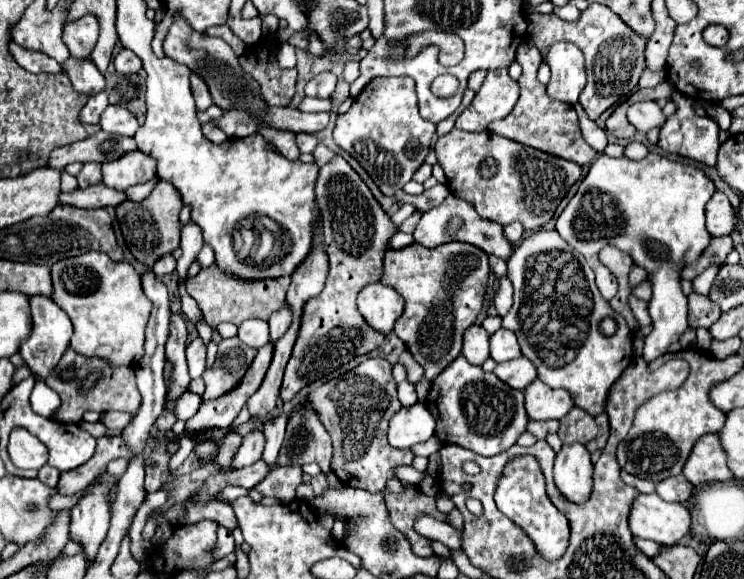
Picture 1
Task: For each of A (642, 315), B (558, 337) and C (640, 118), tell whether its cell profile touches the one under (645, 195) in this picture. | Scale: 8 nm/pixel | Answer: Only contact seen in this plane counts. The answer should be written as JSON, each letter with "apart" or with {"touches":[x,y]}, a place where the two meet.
{"A":{"touches":[649,313]},"B":{"touches":[585,261]},"C":"apart"}

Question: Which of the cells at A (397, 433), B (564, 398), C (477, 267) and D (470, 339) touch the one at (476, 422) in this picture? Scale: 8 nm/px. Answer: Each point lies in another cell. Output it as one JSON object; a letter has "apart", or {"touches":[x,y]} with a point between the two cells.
{"A":{"touches":[433,416]},"B":{"touches":[524,405]},"C":{"touches":[446,367]},"D":{"touches":[469,362]}}

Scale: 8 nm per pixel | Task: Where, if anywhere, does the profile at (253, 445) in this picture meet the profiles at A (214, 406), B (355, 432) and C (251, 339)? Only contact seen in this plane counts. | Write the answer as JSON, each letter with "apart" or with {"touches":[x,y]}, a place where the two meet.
{"A":"apart","B":"apart","C":"apart"}

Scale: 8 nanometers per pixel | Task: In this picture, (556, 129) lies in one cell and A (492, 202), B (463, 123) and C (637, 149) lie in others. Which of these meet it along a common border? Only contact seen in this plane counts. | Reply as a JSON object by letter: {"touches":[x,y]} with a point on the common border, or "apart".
{"A":{"touches":[535,148]},"B":{"touches":[510,111]},"C":"apart"}

